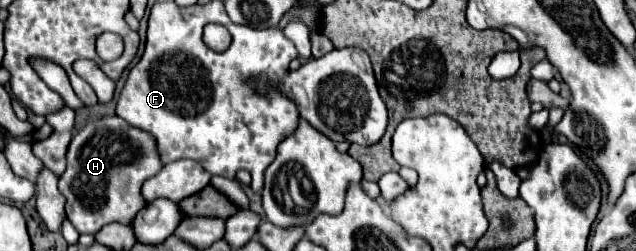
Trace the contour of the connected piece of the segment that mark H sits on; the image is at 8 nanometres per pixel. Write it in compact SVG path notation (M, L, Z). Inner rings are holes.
M119 116L89 122L73 136L67 150L67 170L59 176L59 190L67 200L67 218L79 234L97 234L111 222L129 224L145 206L141 184L161 168L155 142L143 130L127 126Z

